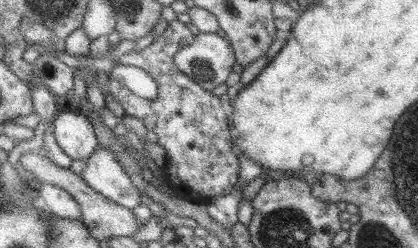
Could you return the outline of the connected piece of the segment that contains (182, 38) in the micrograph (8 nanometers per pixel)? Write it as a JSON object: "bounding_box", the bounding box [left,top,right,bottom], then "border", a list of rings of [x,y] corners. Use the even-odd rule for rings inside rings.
{"bounding_box":[74,19,238,201],"border":[[[176,19],[167,24],[167,28],[163,30],[163,33],[155,38],[148,46],[139,50],[139,52],[128,51],[120,58],[113,61],[113,49],[115,45],[109,44],[105,55],[101,57],[87,57],[87,55],[81,55],[81,65],[74,68],[75,72],[79,70],[83,74],[83,82],[89,84],[89,78],[97,82],[99,86],[99,93],[103,98],[111,98],[113,102],[117,102],[123,112],[127,116],[137,118],[141,120],[146,130],[151,130],[155,136],[157,136],[157,144],[165,150],[165,163],[162,168],[164,177],[172,190],[173,197],[179,199],[185,199],[187,201],[194,201],[197,198],[211,198],[213,196],[223,196],[227,194],[238,181],[238,160],[236,159],[236,153],[233,150],[232,138],[229,136],[229,115],[228,110],[223,108],[219,104],[219,98],[213,95],[210,91],[205,91],[198,84],[195,84],[185,74],[179,72],[173,64],[172,58],[175,52],[179,48],[187,46],[193,40],[193,34],[185,27],[185,24],[181,24]],[[117,64],[123,64],[125,66],[134,66],[140,68],[143,72],[147,72],[156,84],[156,95],[153,100],[145,100],[131,94],[129,90],[121,86],[120,82],[113,80],[109,76],[111,68],[117,66]],[[97,74],[105,76],[105,84],[101,84],[97,81]]]}

